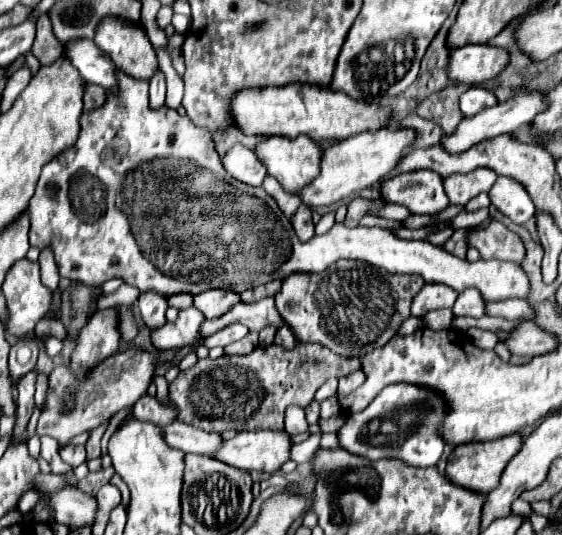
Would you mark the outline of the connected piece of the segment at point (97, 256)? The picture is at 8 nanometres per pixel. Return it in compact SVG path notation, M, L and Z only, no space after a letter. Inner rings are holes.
M119 72L119 96L111 96L107 94L107 104L103 108L99 108L99 112L83 112L81 116L81 130L79 132L79 140L63 150L63 154L55 156L55 160L51 160L43 172L41 178L37 182L37 190L35 196L31 198L29 204L29 214L31 214L31 230L29 230L29 244L37 246L39 250L51 248L53 256L55 256L55 264L59 268L59 276L67 278L67 280L79 280L83 284L93 284L93 286L101 286L103 282L111 280L111 278L123 278L127 284L137 286L141 292L145 290L155 290L159 294L171 296L171 294L179 294L179 292L189 292L189 294L199 294L203 290L209 288L223 288L223 290L233 290L233 292L243 292L249 288L257 288L261 284L267 284L271 280L285 280L287 276L295 274L295 272L305 272L305 274L319 274L323 270L327 270L331 264L335 264L337 260L363 260L371 266L377 268L385 268L391 274L417 274L421 276L427 284L447 284L457 292L463 292L465 288L477 288L483 296L483 300L507 300L507 298L525 298L529 294L529 280L525 276L525 272L521 270L519 264L515 262L503 262L503 260L477 260L477 262L467 262L461 258L451 256L449 252L443 252L441 246L433 246L425 240L399 240L391 234L389 228L347 228L345 224L335 224L327 234L323 236L313 236L309 242L299 242L299 238L295 236L289 218L279 210L277 202L261 188L251 188L247 184L241 184L239 180L227 176L227 172L223 172L223 164L219 154L215 152L215 144L211 134L205 128L195 126L191 120L187 120L187 116L181 116L177 110L171 110L167 106L159 108L159 112L151 112L151 108L147 108L147 88L149 82L147 80L131 80L131 76L123 76L123 72ZM55 184L57 192L49 192L49 186Z

